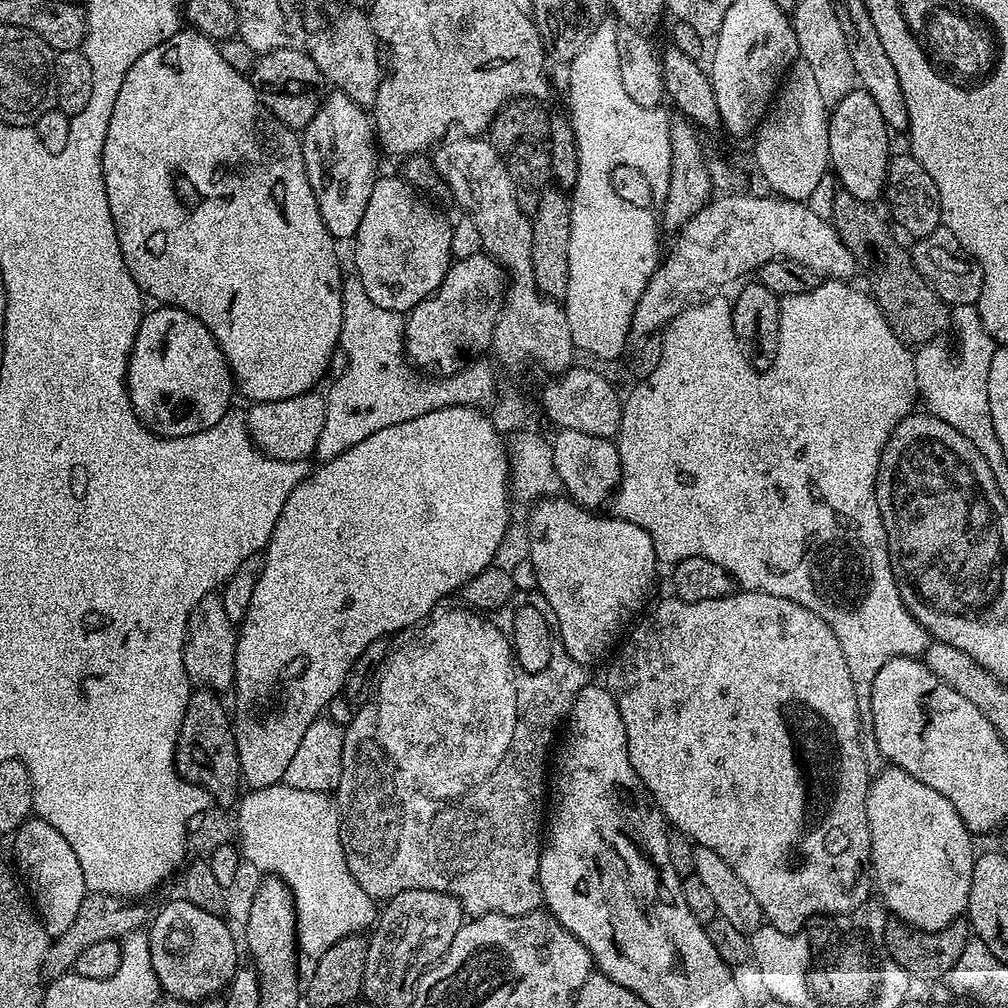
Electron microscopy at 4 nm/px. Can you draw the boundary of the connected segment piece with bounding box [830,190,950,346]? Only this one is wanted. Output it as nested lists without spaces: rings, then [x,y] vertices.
[[[840,190],[837,196],[832,200],[831,219],[838,225],[838,231],[849,245],[857,246],[861,244],[866,251],[872,255],[872,288],[871,295],[874,297],[876,305],[882,310],[882,314],[886,318],[886,322],[894,330],[894,334],[898,339],[903,340],[909,346],[919,346],[921,344],[931,344],[944,331],[950,328],[950,308],[944,303],[944,299],[940,297],[931,284],[925,280],[922,273],[914,266],[909,249],[899,248],[896,245],[894,237],[888,233],[888,228],[884,225],[884,220],[875,212],[873,205],[867,200],[859,200],[854,198],[854,194]]]

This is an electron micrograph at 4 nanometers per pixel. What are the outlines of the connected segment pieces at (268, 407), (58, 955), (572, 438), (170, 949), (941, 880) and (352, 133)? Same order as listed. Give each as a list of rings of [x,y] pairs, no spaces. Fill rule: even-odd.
[[[319,391],[303,392],[294,398],[282,398],[274,402],[255,402],[252,409],[247,409],[246,419],[248,433],[252,435],[252,443],[266,456],[279,460],[308,460],[315,453],[318,434],[322,434],[322,425],[326,423],[326,399],[319,396]]]
[[[88,892],[81,904],[80,913],[74,919],[74,924],[64,934],[49,943],[48,953],[44,959],[45,977],[49,981],[67,977],[75,969],[78,954],[82,954],[86,946],[94,946],[94,942],[107,940],[123,941],[125,936],[131,936],[143,929],[149,920],[150,912],[148,914],[148,908],[144,902],[129,902],[127,899],[110,894]]]
[[[561,429],[551,450],[554,454],[557,479],[577,503],[587,508],[598,508],[615,493],[620,485],[621,456],[619,447],[607,437],[584,434],[578,430]]]
[[[185,898],[172,900],[160,913],[151,919],[146,935],[150,942],[150,962],[154,962],[154,972],[160,982],[161,989],[171,999],[184,1000],[191,1006],[199,1005],[201,1000],[209,1000],[212,996],[220,996],[232,983],[236,976],[236,940],[228,929],[222,915],[215,911],[208,912],[194,906]]]
[[[884,766],[884,769],[877,776],[875,773],[871,777],[868,786],[868,797],[866,798],[866,818],[870,826],[870,838],[872,839],[870,876],[874,881],[875,891],[876,888],[880,891],[880,896],[884,899],[885,906],[892,911],[889,913],[895,919],[903,920],[905,924],[921,932],[937,932],[946,927],[947,924],[952,924],[955,920],[961,919],[968,907],[970,886],[972,885],[972,871],[976,865],[976,856],[974,855],[974,851],[972,852],[973,833],[969,832],[968,827],[964,825],[964,820],[958,814],[958,810],[954,810],[954,802],[950,802],[950,798],[938,794],[938,790],[934,790],[934,786],[926,786],[926,782],[918,782],[918,778],[906,774],[906,770],[895,766]]]
[[[339,90],[330,92],[323,97],[314,118],[310,118],[308,125],[302,129],[302,147],[308,181],[314,190],[314,198],[318,202],[322,220],[326,222],[326,228],[330,230],[332,239],[343,242],[343,240],[351,241],[355,237],[358,226],[362,222],[362,214],[366,214],[366,202],[370,202],[370,190],[378,179],[378,171],[376,172],[378,144],[374,139],[374,129],[369,113],[346,93]]]

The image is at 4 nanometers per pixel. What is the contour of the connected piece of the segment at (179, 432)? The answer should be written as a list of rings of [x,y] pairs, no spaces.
[[[156,306],[140,321],[128,356],[128,397],[136,416],[157,436],[193,436],[210,430],[233,407],[234,381],[218,342],[186,310]]]

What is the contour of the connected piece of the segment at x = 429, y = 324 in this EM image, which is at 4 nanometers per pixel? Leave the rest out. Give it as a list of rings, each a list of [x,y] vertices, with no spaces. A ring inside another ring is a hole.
[[[480,252],[453,259],[438,290],[407,313],[406,352],[417,369],[451,374],[467,368],[469,358],[491,349],[492,335],[506,307],[506,272],[501,261]]]

